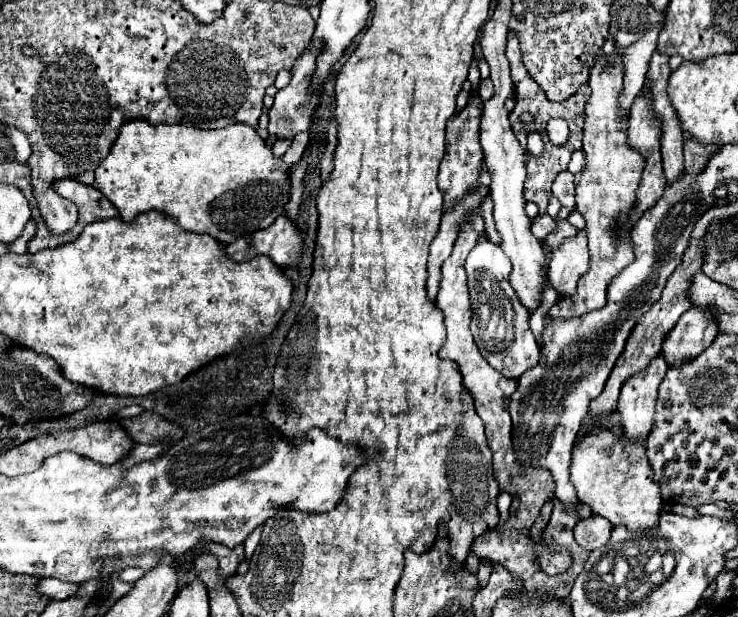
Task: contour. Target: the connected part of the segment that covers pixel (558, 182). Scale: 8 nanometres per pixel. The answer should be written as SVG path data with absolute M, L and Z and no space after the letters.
M561 172L553 184L553 196L567 208L575 206L575 176L571 172Z

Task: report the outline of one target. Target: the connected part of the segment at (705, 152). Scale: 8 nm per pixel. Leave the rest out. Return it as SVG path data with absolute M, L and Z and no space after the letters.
M683 132L683 152L685 152L685 170L687 174L703 172L711 156L719 150L719 144L703 144L691 138L691 134Z

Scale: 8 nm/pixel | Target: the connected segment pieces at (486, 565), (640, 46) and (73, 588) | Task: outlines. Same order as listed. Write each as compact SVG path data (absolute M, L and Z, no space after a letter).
M480 560L479 569L477 573L479 579L479 589L482 589L487 585L492 572L491 565L492 564L491 562L489 562L489 560Z
M663 22L651 26L637 42L627 46L623 52L623 92L619 94L619 106L627 114L631 110L635 96L641 92L645 84L647 64L651 60L651 54L657 48L657 36L661 28L663 28Z
M43 578L39 582L39 592L47 594L53 600L67 600L67 596L73 596L77 590L79 590L79 584L61 582L55 578Z

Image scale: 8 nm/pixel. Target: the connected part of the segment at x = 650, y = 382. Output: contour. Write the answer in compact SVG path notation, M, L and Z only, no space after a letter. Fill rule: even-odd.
M659 354L651 364L629 376L621 388L617 410L623 418L623 436L627 440L645 440L653 428L657 388L667 372L667 362Z

